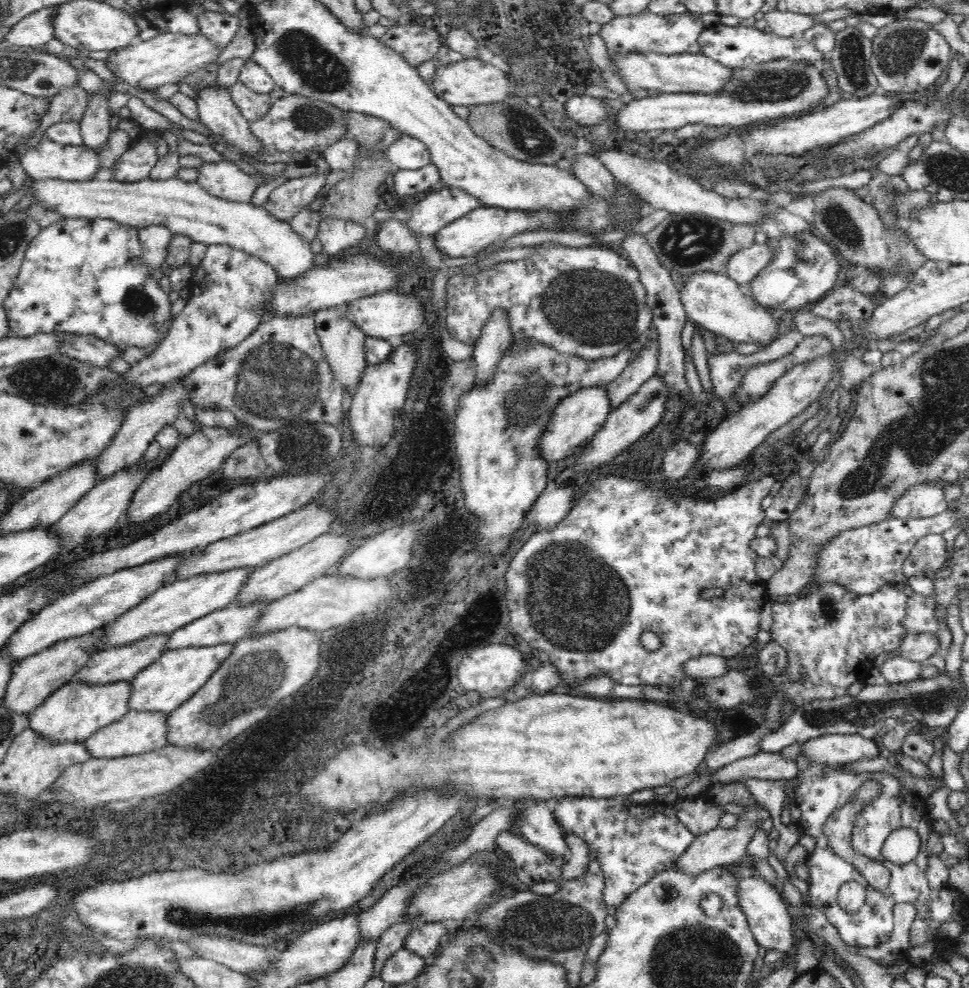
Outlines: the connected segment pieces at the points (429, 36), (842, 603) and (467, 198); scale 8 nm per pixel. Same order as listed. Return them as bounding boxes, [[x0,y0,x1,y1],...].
[[379,21,442,68],[770,582,908,707],[406,186,482,237]]

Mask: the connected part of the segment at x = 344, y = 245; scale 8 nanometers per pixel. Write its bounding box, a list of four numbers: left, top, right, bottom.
[318,217,366,260]

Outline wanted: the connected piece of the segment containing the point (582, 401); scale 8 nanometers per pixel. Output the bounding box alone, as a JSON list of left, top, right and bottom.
[539,385,611,462]

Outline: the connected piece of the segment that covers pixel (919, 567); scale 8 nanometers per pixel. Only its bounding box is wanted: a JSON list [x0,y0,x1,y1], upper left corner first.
[903,534,949,581]

